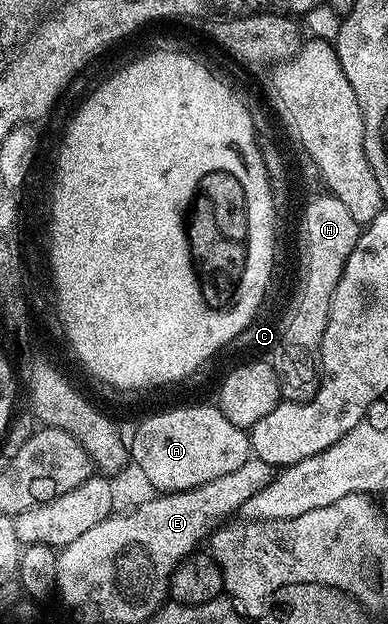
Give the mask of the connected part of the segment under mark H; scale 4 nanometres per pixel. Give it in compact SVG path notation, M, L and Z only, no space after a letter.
M328 192L323 193L322 200L315 202L306 214L306 284L291 312L285 339L283 372L280 374L287 385L284 393L286 402L307 402L321 387L323 332L327 332L327 320L339 276L343 276L347 256L351 256L355 244L361 239L362 229L362 223L351 217L351 211L344 206L343 200Z

